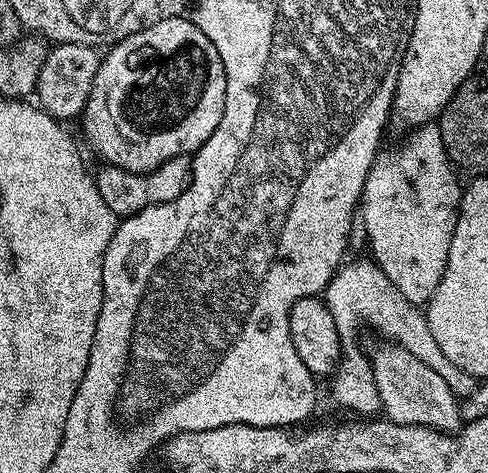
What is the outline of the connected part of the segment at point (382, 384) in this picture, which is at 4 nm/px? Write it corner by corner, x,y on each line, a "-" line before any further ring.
383,341
369,358
373,369
373,381
377,385
382,414
393,423
436,427
452,432
460,426
457,397
449,389
445,377
434,371
425,361
413,357
398,341

